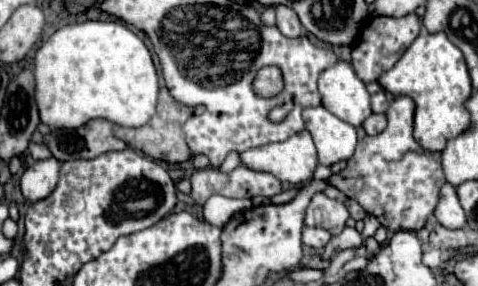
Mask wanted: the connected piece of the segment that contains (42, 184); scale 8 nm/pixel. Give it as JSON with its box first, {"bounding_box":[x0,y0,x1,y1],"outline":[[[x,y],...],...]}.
{"bounding_box":[21,157,61,203],"outline":[[[53,157],[45,161],[35,161],[31,167],[27,167],[25,173],[21,175],[23,197],[31,203],[49,197],[49,193],[53,193],[53,189],[57,187],[59,167],[61,167],[61,161]]]}

